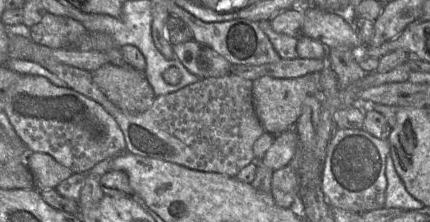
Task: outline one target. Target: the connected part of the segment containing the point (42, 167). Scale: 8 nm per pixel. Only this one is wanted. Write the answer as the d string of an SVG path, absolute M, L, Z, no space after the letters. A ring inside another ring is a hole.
M29 152L25 164L35 179L35 189L38 191L56 188L73 173L49 154L41 152Z

